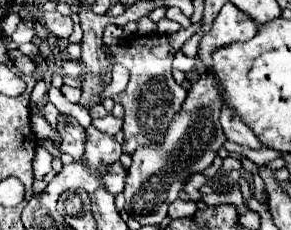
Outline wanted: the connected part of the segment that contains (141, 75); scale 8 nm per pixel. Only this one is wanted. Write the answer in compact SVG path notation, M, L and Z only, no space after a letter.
M191 25L187 29L173 33L173 35L161 35L161 33L133 35L131 39L127 39L119 45L105 45L103 47L107 53L111 53L115 63L125 65L131 73L127 89L113 97L115 103L121 103L125 107L123 153L131 155L139 145L145 145L145 143L161 143L165 127L169 125L169 119L173 119L173 115L179 111L181 103L187 97L187 91L181 85L177 85L171 75L171 61L173 61L175 53L181 49L181 45L195 31L199 31L199 25Z

